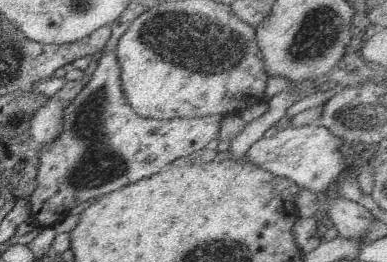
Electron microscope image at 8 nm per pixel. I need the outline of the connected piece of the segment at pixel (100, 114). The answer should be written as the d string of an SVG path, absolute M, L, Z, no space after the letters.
M106 51L98 60L98 67L92 74L92 79L76 96L72 104L65 108L63 124L56 140L42 147L38 153L39 167L37 174L38 186L30 196L32 220L37 220L44 228L52 224L60 224L66 214L76 206L100 198L108 192L114 192L126 184L136 182L138 178L152 176L160 168L169 167L174 160L189 156L205 148L216 138L220 138L221 123L226 114L212 114L212 116L192 117L188 119L152 119L136 114L134 108L126 102L122 90L122 70L115 51Z

